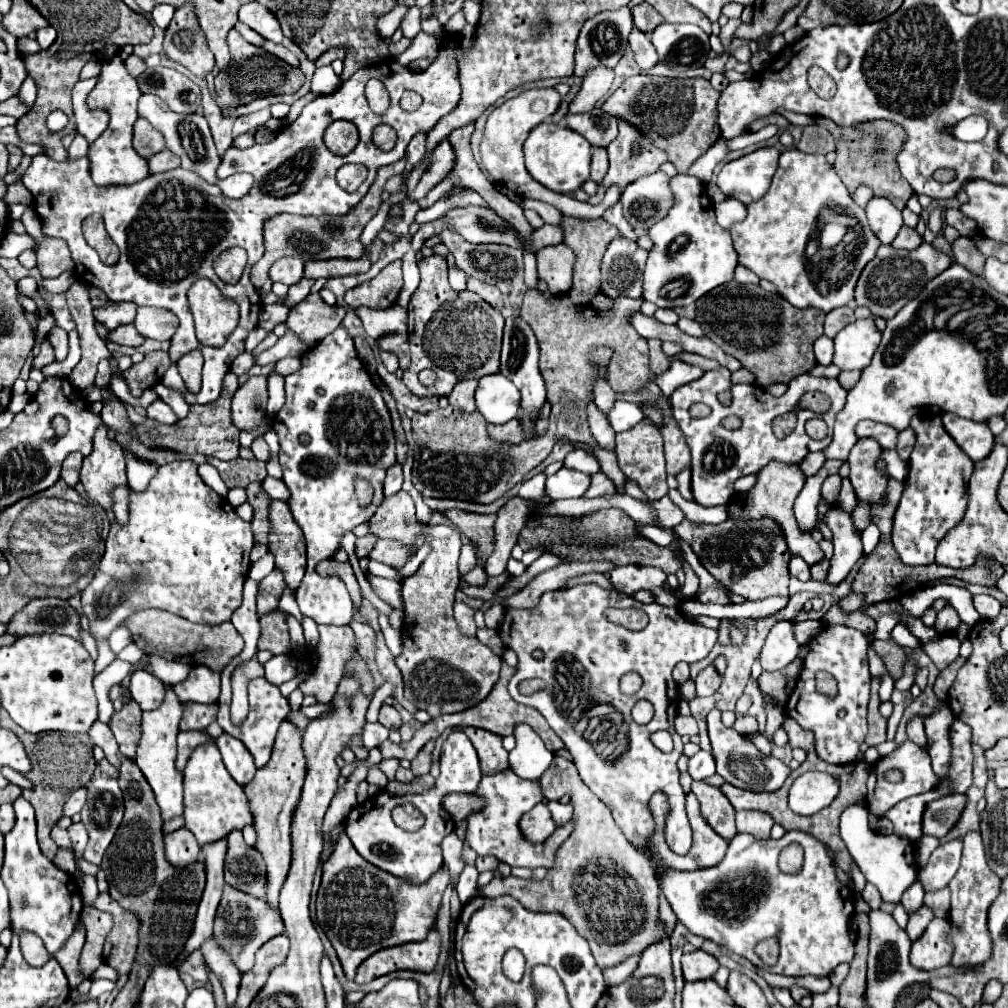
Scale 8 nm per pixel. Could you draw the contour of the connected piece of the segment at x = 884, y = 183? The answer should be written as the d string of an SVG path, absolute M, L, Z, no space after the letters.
M816 118L816 124L832 132L836 140L834 168L850 194L854 194L858 186L868 186L874 190L874 196L888 198L896 208L902 210L906 206L914 192L912 186L900 178L900 170L896 166L896 154L900 152L900 146L904 146L904 130L900 126L888 120L862 122L860 126L836 126L830 118Z

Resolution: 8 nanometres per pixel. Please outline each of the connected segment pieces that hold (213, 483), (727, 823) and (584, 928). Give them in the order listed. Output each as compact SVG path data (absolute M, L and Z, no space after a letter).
M204 462L204 464L200 464L198 466L198 474L200 474L200 478L216 492L216 494L220 494L222 498L228 494L228 488L226 488L226 484L222 482L222 478L220 478L220 474L218 474L218 470L212 466L212 464L208 464L208 462Z
M692 782L692 792L700 800L702 816L706 822L722 834L722 838L732 840L736 836L736 826L734 826L734 808L728 802L728 798L720 792L720 788L714 788L706 782Z
M554 756L552 766L540 778L540 784L542 784L542 792L544 792L546 800L562 798L564 790L570 796L570 802L574 804L574 810L576 810L576 820L572 820L574 830L572 830L570 838L556 852L556 864L552 866L552 870L548 870L544 880L522 880L516 876L492 878L492 882L480 890L482 896L496 898L496 896L508 894L508 896L516 898L518 902L522 902L522 906L526 906L528 910L560 912L574 924L574 928L578 928L578 934L582 934L590 942L590 950L596 958L596 964L602 970L612 968L634 954L642 954L646 946L658 942L658 938L664 938L664 934L666 934L666 926L658 914L658 892L660 890L658 890L658 882L656 882L652 866L646 864L648 858L644 854L640 854L640 850L636 850L634 846L628 844L628 840L624 838L624 834L612 820L610 810L604 806L604 802L600 802L600 798L596 798L590 792L590 788L578 776L574 762L570 762L562 756Z

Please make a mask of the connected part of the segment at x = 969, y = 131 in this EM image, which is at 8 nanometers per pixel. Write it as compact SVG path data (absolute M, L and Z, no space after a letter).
M968 116L952 128L952 134L964 142L976 142L986 136L986 130L988 122L982 116Z

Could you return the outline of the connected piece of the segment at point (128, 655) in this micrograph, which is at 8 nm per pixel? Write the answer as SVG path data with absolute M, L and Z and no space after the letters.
M134 642L128 644L120 654L118 654L120 660L128 660L128 662L138 662L140 658L144 658L144 650L140 650Z

